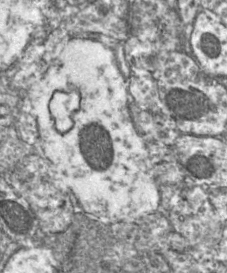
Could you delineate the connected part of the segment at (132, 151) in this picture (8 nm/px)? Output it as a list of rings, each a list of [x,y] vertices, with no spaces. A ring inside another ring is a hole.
[[[72,36],[65,45],[59,57],[52,63],[48,71],[45,73],[43,78],[34,83],[26,91],[27,96],[31,102],[32,115],[36,118],[39,139],[44,152],[44,159],[51,166],[52,170],[58,174],[58,177],[63,181],[70,189],[80,207],[88,214],[96,216],[102,223],[113,224],[115,222],[131,222],[144,215],[154,213],[160,210],[161,195],[159,190],[159,184],[155,180],[152,172],[151,162],[147,150],[147,146],[143,138],[137,132],[129,109],[129,95],[127,92],[127,79],[122,75],[118,63],[115,58],[114,50],[107,47],[103,43],[89,39],[86,37]],[[77,90],[80,95],[80,104],[78,110],[74,115],[68,111],[68,107],[60,106],[60,109],[52,111],[52,114],[56,118],[56,124],[59,128],[59,132],[55,129],[55,122],[50,114],[49,102],[53,94],[57,91],[70,91]]]

